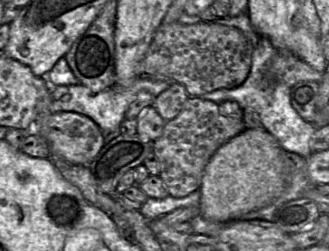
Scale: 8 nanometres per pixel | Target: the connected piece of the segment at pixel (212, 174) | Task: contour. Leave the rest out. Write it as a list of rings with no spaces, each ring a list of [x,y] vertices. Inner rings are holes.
[[[245,129],[222,145],[209,160],[200,185],[200,216],[228,223],[271,204],[284,190],[284,149],[265,129]]]

